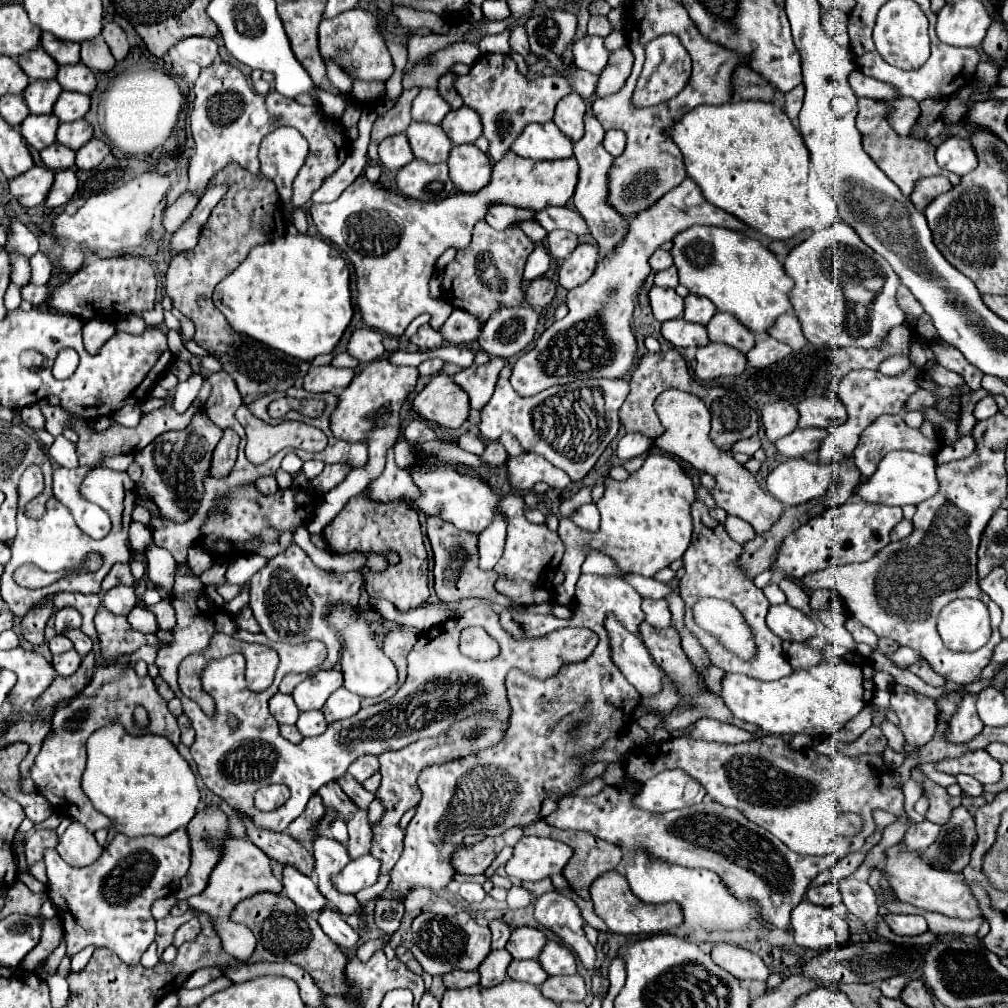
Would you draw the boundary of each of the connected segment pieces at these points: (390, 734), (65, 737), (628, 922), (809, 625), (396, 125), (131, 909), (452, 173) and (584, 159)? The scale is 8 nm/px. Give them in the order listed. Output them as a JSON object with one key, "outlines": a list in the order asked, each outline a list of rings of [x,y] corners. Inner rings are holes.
{"outlines":[[[[203,590],[175,592],[171,594],[171,604],[175,608],[177,624],[173,628],[173,642],[157,652],[155,664],[159,666],[161,678],[173,688],[175,696],[183,702],[183,712],[189,716],[195,728],[195,742],[191,746],[193,760],[197,764],[199,776],[205,786],[225,800],[233,810],[245,814],[257,828],[283,832],[303,810],[311,794],[315,794],[323,784],[341,778],[349,764],[361,754],[381,754],[387,750],[401,750],[403,746],[417,742],[419,738],[431,738],[445,732],[457,718],[467,718],[469,714],[483,714],[485,710],[505,718],[511,714],[505,694],[505,676],[509,668],[519,666],[529,670],[537,678],[553,676],[563,664],[579,662],[587,658],[597,646],[597,634],[585,628],[561,628],[553,634],[535,640],[513,640],[499,626],[499,616],[489,606],[477,606],[467,610],[461,618],[441,622],[427,632],[423,632],[409,652],[407,664],[409,674],[405,684],[387,702],[361,708],[355,716],[337,720],[327,726],[321,736],[303,738],[299,744],[291,744],[281,738],[279,724],[267,710],[267,700],[279,690],[279,684],[287,672],[309,672],[325,660],[325,646],[313,640],[301,646],[285,646],[283,642],[269,642],[265,634],[249,634],[235,624],[235,618],[223,612],[221,606],[209,602]],[[467,626],[485,628],[499,642],[499,656],[491,660],[473,660],[459,652],[459,632]],[[231,632],[243,642],[265,644],[279,654],[279,668],[273,684],[263,692],[253,692],[245,684],[245,658],[243,654],[231,654],[219,660],[209,660],[201,672],[201,684],[207,694],[215,698],[217,712],[213,718],[197,706],[197,702],[183,696],[177,684],[179,662],[197,650],[197,646],[207,646],[211,634]],[[229,718],[237,718],[237,728],[229,724]],[[269,784],[285,784],[291,790],[291,798],[273,812],[259,812],[253,806],[253,796],[259,788]]],[[[107,662],[95,668],[95,674],[91,678],[91,682],[73,698],[61,700],[53,706],[53,718],[51,718],[51,732],[49,736],[43,740],[43,746],[39,750],[39,754],[35,756],[33,766],[29,768],[29,778],[33,780],[37,792],[41,796],[45,796],[47,800],[55,796],[61,798],[59,804],[59,812],[67,818],[73,818],[77,822],[81,822],[89,832],[101,830],[101,828],[111,828],[109,818],[105,818],[103,814],[97,814],[97,810],[93,810],[93,804],[85,798],[85,794],[81,794],[79,782],[81,782],[81,774],[85,770],[85,742],[87,738],[101,726],[109,724],[109,722],[121,722],[127,730],[137,730],[133,726],[133,710],[135,706],[145,706],[147,714],[149,714],[149,732],[153,734],[161,734],[165,738],[169,738],[175,746],[179,744],[179,726],[177,726],[177,718],[169,712],[167,702],[161,698],[161,694],[157,692],[153,678],[147,676],[139,676],[135,672],[133,666],[123,664],[123,662]]],[[[617,870],[601,874],[591,884],[591,898],[595,902],[595,912],[599,918],[605,920],[611,932],[617,934],[659,934],[667,932],[671,928],[677,928],[683,922],[683,910],[677,906],[677,902],[665,902],[665,904],[647,904],[641,902],[635,894],[631,894],[627,878],[619,874]]],[[[787,602],[769,606],[767,626],[779,638],[789,640],[789,642],[803,642],[803,640],[815,636],[815,622],[811,618],[807,618],[801,610],[789,606]]],[[[413,86],[413,88],[407,88],[403,90],[403,94],[399,96],[399,100],[395,102],[395,106],[391,110],[387,110],[383,116],[379,116],[373,124],[373,130],[371,130],[371,142],[369,142],[369,158],[373,162],[379,160],[379,154],[377,154],[377,146],[383,138],[387,136],[393,136],[393,134],[401,134],[407,130],[407,126],[411,124],[411,102],[415,98],[415,94],[419,94],[419,86]]],[[[185,828],[165,838],[139,836],[129,838],[115,834],[91,866],[73,868],[55,850],[45,852],[49,876],[49,898],[57,908],[65,930],[67,954],[73,956],[81,948],[95,944],[113,950],[125,964],[139,964],[141,954],[155,940],[155,920],[149,912],[157,898],[177,892],[179,880],[189,870],[189,840]]],[[[475,144],[453,146],[447,164],[449,178],[461,192],[479,192],[489,184],[491,160]]],[[[587,116],[585,118],[585,136],[575,142],[575,158],[579,162],[579,182],[577,182],[577,190],[573,194],[573,202],[575,208],[579,210],[579,214],[587,220],[593,238],[599,244],[599,254],[603,258],[607,258],[623,240],[625,234],[629,230],[629,222],[625,216],[621,216],[617,210],[613,210],[609,198],[609,170],[613,166],[613,156],[609,152],[603,150],[603,136],[605,130],[603,126],[595,120],[595,116]]]]}

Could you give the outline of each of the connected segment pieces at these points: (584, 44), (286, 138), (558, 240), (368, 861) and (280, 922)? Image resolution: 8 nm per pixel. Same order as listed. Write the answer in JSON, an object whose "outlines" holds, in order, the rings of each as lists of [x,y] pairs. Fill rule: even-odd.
{"outlines":[[[[585,36],[573,42],[573,62],[579,70],[599,74],[605,68],[607,58],[609,58],[609,52],[603,46],[603,38]]],[[[279,127],[261,142],[261,174],[275,182],[283,204],[289,204],[291,200],[291,182],[301,170],[305,154],[307,140],[299,134],[299,130],[293,130],[293,127]]],[[[553,230],[547,234],[547,250],[555,260],[565,260],[577,246],[579,238],[575,234],[569,234],[567,230]]],[[[361,856],[357,860],[351,860],[345,870],[333,878],[333,884],[337,886],[337,890],[341,892],[359,892],[363,888],[369,888],[377,882],[381,872],[381,860],[373,858],[373,856]]],[[[257,894],[237,904],[231,912],[231,920],[249,926],[257,938],[257,948],[249,962],[291,962],[309,972],[325,994],[341,996],[347,992],[343,974],[347,962],[345,954],[327,938],[315,916],[305,914],[289,898],[277,894]]]]}

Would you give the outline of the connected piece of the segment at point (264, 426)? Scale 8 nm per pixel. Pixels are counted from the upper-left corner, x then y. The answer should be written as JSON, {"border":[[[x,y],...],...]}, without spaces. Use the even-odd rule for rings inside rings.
{"border":[[[241,406],[237,410],[237,420],[243,428],[247,428],[247,446],[245,446],[245,454],[249,458],[249,462],[253,464],[263,464],[267,462],[271,456],[275,456],[279,450],[283,448],[301,448],[301,450],[307,450],[307,452],[321,452],[325,446],[327,446],[327,436],[309,426],[309,424],[303,424],[303,422],[297,422],[297,420],[283,420],[279,422],[277,426],[271,426],[259,418],[255,418],[245,406]]]}

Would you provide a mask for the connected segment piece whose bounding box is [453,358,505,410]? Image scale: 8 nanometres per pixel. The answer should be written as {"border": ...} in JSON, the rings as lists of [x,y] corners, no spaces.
{"border":[[[491,358],[491,362],[485,366],[473,364],[453,376],[453,382],[469,394],[469,404],[473,410],[481,410],[481,406],[485,406],[485,402],[491,398],[503,364],[503,358]]]}

